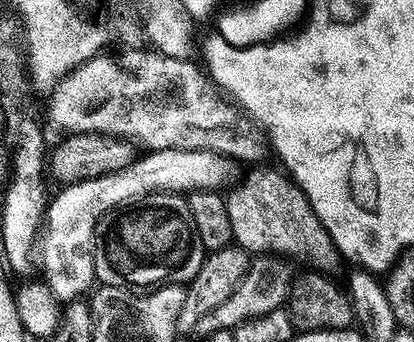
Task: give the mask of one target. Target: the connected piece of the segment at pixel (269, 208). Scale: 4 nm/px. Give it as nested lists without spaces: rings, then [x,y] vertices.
[[[256,166],[245,178],[244,182],[234,191],[229,191],[226,201],[229,210],[227,227],[232,227],[232,236],[237,245],[249,254],[267,254],[273,258],[283,258],[285,261],[297,260],[305,264],[305,269],[316,274],[332,274],[339,264],[342,264],[340,251],[334,246],[330,234],[318,222],[318,214],[310,206],[306,194],[283,171],[274,172],[269,166]]]

